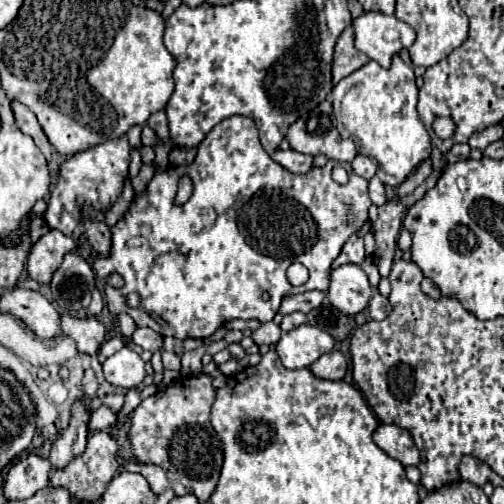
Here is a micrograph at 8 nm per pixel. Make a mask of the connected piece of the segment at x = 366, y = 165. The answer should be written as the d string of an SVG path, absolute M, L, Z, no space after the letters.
M360 154L352 160L352 170L354 170L358 176L366 178L366 180L370 180L370 178L376 174L374 162L372 162L370 158L366 158L366 156L360 156Z

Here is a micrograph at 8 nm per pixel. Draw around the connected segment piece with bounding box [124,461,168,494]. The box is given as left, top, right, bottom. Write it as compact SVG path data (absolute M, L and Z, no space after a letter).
M130 461L124 465L124 469L125 471L142 474L142 476L148 480L148 484L150 484L150 488L152 488L154 494L162 494L162 492L168 488L166 472L164 472L160 466Z

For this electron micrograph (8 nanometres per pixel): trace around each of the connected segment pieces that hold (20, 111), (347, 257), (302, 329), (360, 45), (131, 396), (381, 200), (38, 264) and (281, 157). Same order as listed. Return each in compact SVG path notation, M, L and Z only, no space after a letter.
M12 102L12 110L14 110L14 118L16 118L18 128L20 128L24 134L32 136L32 140L36 142L36 146L40 148L40 152L44 154L44 158L50 160L50 158L52 158L52 146L50 146L48 138L44 136L42 128L40 128L40 124L38 124L38 120L36 120L36 116L34 116L26 106L22 106L22 104L18 104L18 102Z
M366 222L364 228L358 234L350 236L350 240L344 244L340 256L332 262L332 268L344 266L344 264L362 264L362 260L364 260L364 242L362 242L362 236L364 236L364 232L370 230L370 226L372 224Z
M302 324L290 332L284 332L276 344L276 352L288 370L310 368L322 354L332 352L334 338L310 324Z
M364 12L360 18L352 20L352 26L356 48L376 60L382 68L388 68L392 58L416 40L416 32L406 22L380 12Z
M131 388L128 390L123 407L118 413L117 424L119 428L124 425L128 415L140 404L141 400L141 392L138 388Z
M374 176L372 180L370 180L370 188L368 188L368 194L370 194L370 200L372 200L372 204L376 204L376 206L384 206L386 204L386 190L384 190L384 184L380 182L380 178L378 176Z
M50 230L32 246L28 254L26 262L28 276L40 284L50 284L56 266L60 266L62 262L62 256L74 250L74 246L76 244L70 236L64 236L60 230Z
M276 150L272 154L272 160L292 174L306 174L312 168L312 156L294 150Z

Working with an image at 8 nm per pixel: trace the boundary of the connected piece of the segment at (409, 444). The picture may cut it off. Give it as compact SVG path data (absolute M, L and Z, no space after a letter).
M380 424L374 432L374 442L380 446L390 458L402 462L404 466L418 466L420 464L420 452L416 450L414 440L410 434L398 426L392 424Z

